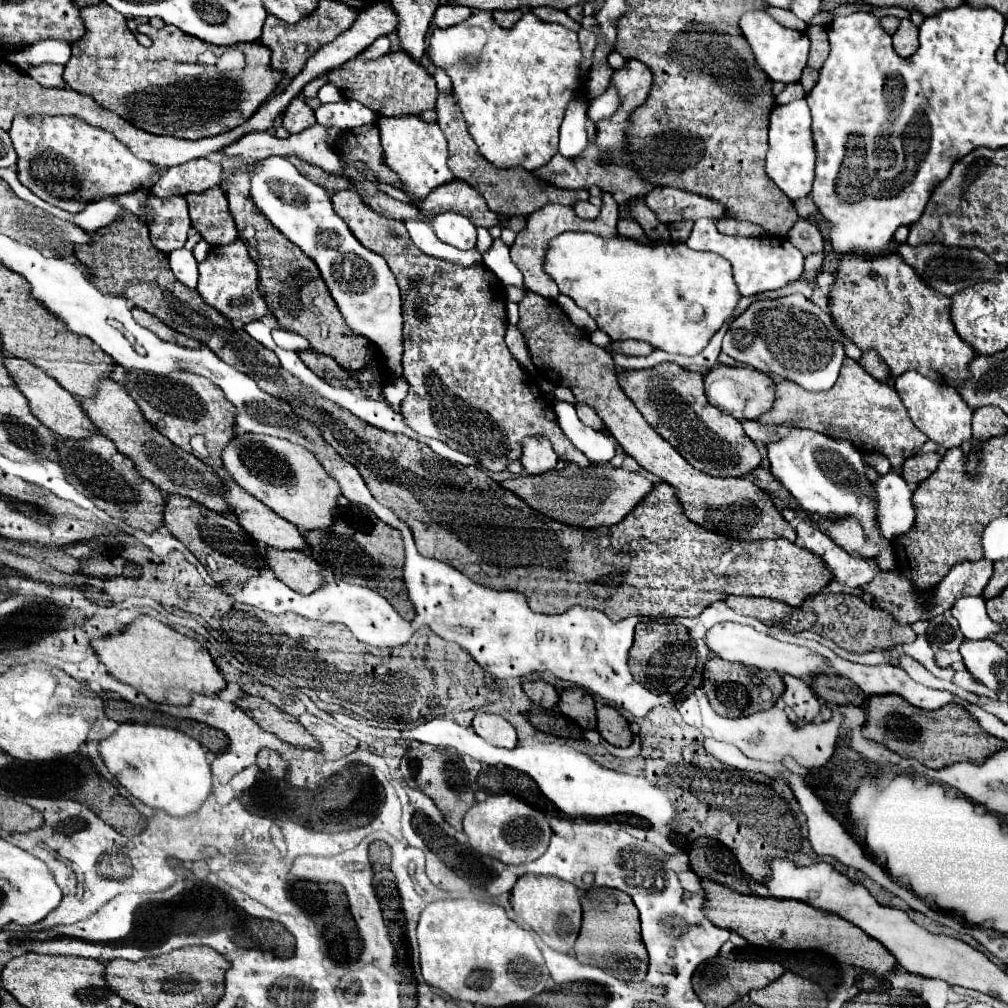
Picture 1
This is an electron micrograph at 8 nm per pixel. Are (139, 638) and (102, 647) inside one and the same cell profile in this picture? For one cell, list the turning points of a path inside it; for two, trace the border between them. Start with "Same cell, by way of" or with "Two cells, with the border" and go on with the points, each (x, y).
Same cell, by way of (120, 651)

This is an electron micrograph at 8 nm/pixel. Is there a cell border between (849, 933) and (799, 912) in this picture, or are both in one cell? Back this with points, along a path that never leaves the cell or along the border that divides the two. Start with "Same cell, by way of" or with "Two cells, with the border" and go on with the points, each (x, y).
Same cell, by way of (824, 921)

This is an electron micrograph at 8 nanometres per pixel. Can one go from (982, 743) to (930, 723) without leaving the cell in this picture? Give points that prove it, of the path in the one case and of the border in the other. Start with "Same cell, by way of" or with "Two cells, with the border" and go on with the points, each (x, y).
Same cell, by way of (935, 733)

